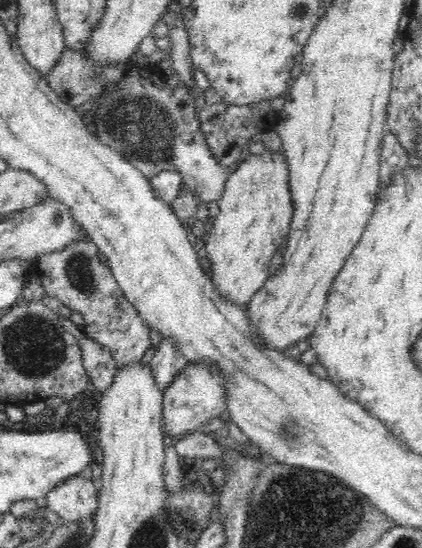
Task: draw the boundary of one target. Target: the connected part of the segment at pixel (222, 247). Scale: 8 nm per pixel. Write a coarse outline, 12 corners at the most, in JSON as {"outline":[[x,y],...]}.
{"outline":[[282,149],[228,174],[207,232],[212,279],[248,304],[288,240]]}

